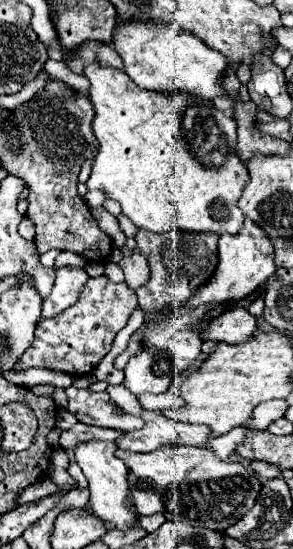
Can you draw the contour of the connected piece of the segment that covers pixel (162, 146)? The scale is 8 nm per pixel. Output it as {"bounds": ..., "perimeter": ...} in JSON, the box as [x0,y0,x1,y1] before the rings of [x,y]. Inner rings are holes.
{"bounds":[83,64,247,234],"perimeter":[[[89,64],[83,68],[83,74],[89,80],[89,100],[95,110],[93,132],[99,142],[99,150],[93,158],[91,178],[87,180],[89,190],[101,190],[107,198],[117,200],[121,204],[123,214],[141,230],[151,232],[169,232],[171,228],[195,230],[195,232],[229,232],[235,234],[243,226],[243,212],[237,206],[237,200],[247,184],[247,168],[235,156],[235,120],[225,112],[219,112],[211,100],[203,100],[203,124],[183,126],[183,114],[189,106],[201,104],[195,96],[163,96],[163,92],[147,92],[145,88],[137,88],[137,84],[127,78],[123,70]],[[221,142],[225,142],[223,162],[211,162],[211,152],[221,150]]]}

